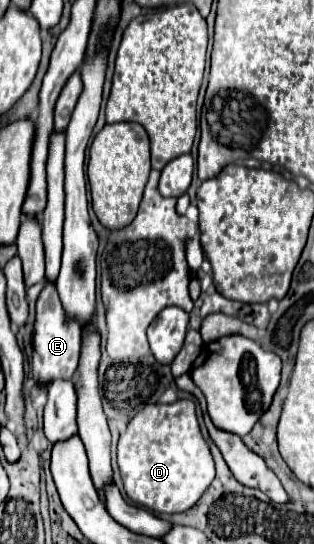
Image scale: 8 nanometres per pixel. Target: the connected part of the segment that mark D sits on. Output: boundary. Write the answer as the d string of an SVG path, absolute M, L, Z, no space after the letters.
M178 400L174 404L148 404L128 424L118 440L118 466L128 498L158 514L178 514L192 508L214 480L214 460L208 444L200 434L196 420L196 406L192 400Z

